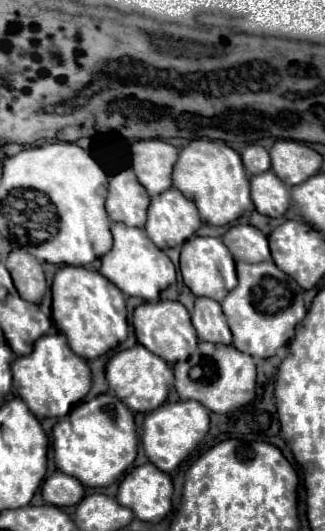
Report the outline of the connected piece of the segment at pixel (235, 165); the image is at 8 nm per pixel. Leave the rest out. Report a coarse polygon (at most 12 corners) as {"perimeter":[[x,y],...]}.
{"perimeter":[[192,140],[172,170],[174,188],[212,226],[252,208],[240,154]]}

